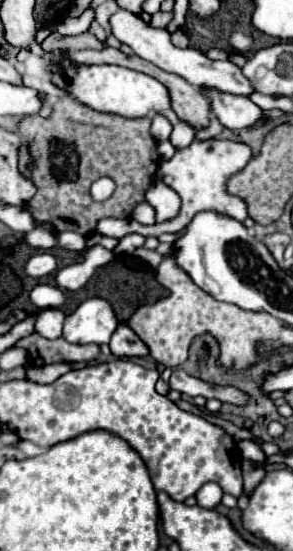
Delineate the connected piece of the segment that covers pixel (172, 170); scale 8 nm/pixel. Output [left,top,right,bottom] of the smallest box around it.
[154,139,252,235]

